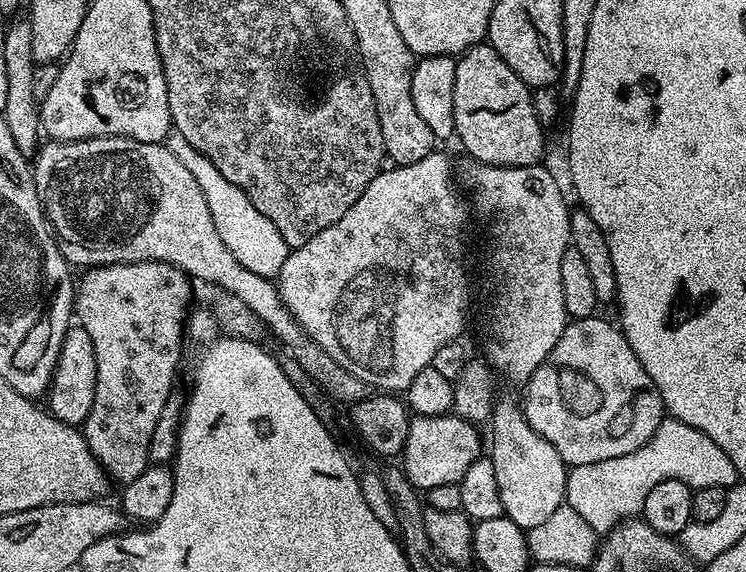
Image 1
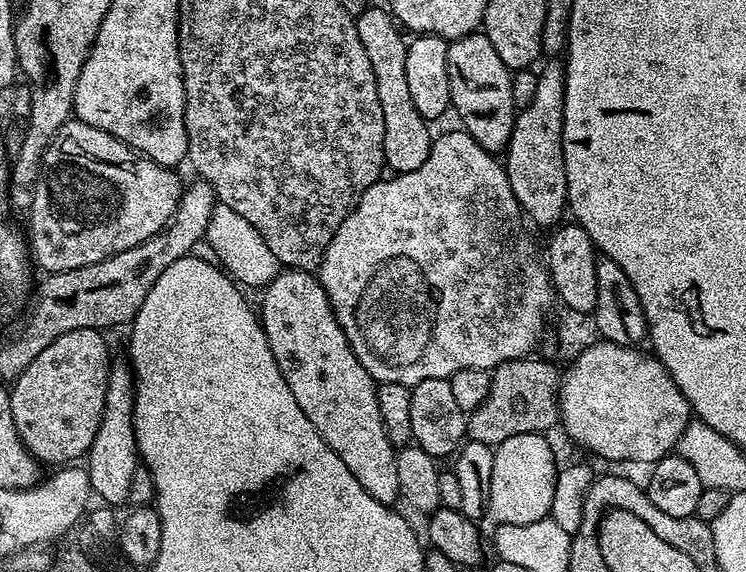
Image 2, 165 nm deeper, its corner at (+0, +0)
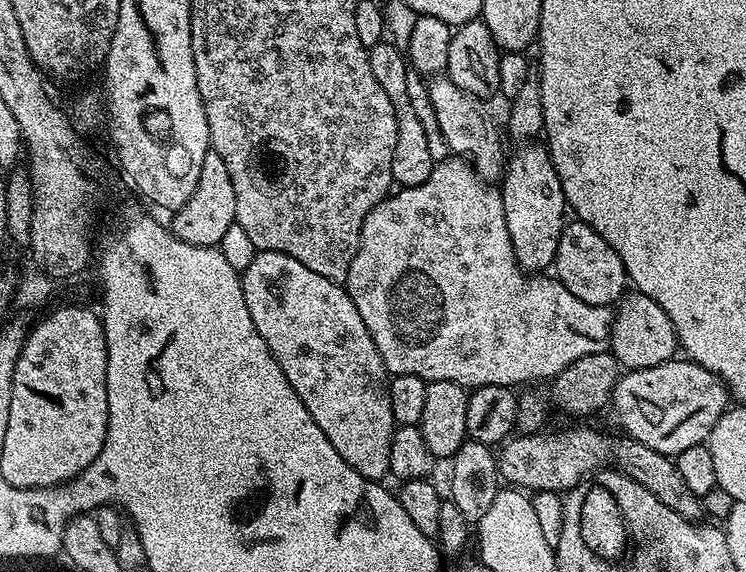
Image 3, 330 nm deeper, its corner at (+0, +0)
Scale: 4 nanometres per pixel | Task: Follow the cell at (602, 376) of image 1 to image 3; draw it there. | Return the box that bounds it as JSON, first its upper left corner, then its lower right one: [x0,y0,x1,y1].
[610,358,730,458]

